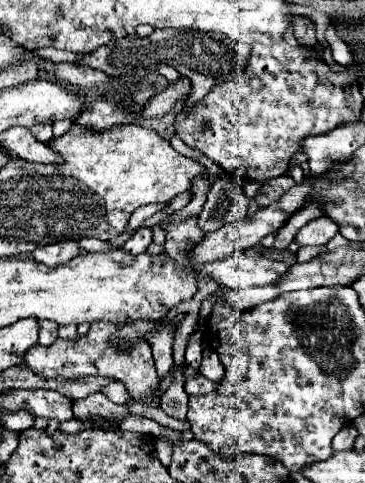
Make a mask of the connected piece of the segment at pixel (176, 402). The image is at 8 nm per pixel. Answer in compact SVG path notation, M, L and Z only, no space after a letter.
M179 368L175 372L173 382L168 390L163 394L160 407L169 416L185 420L188 411L188 398L189 395L184 390L185 378L181 374L183 368Z

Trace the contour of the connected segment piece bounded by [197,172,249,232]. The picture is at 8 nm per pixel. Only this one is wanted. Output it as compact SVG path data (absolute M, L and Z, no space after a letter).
M221 172L213 180L211 192L207 196L207 202L203 206L197 224L203 232L219 230L225 224L245 218L247 206L249 206L249 198L243 192L239 192L239 188L233 186L231 176Z

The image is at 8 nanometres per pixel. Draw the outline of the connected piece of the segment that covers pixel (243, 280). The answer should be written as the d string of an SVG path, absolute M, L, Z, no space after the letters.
M243 252L235 256L227 256L227 260L219 260L215 264L207 264L207 268L195 268L207 272L221 286L231 290L245 290L253 286L269 286L277 284L289 270L289 264L269 258L247 258Z

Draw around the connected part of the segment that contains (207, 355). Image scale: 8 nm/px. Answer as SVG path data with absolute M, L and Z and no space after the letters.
M205 348L205 350L203 350L203 360L201 360L199 372L201 372L205 378L211 378L211 380L215 380L215 382L223 380L225 366L223 366L219 354L217 354L213 348Z

